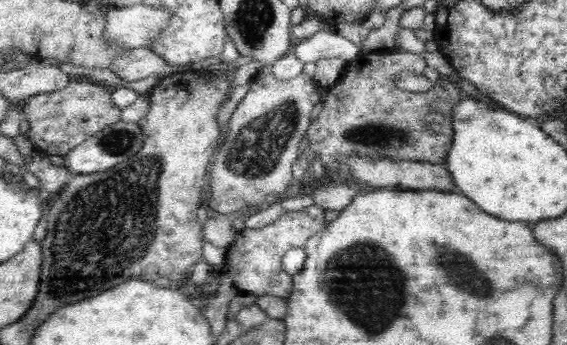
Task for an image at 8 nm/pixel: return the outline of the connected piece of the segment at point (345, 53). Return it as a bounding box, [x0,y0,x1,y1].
[292,30,355,63]

